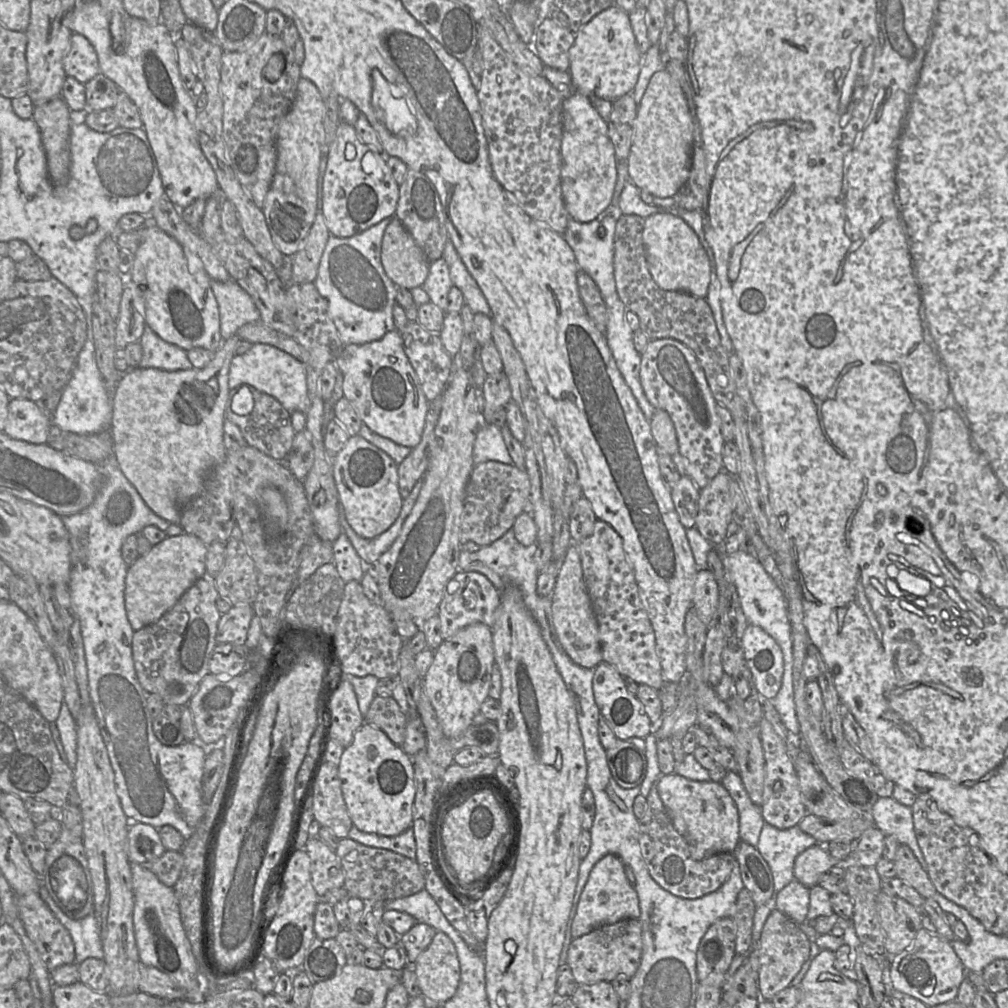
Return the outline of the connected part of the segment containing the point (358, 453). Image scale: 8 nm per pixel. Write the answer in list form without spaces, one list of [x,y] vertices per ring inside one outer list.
[[[360,435],[349,436],[332,461],[333,477],[345,518],[355,533],[373,539],[397,519],[403,499],[398,487],[398,465],[384,451]]]

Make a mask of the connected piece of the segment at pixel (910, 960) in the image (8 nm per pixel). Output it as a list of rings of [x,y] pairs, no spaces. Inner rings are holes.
[[[922,927],[913,943],[893,957],[890,977],[895,990],[932,1007],[957,999],[960,984],[965,977],[967,978],[967,971],[950,942],[941,938],[937,932],[931,934]]]

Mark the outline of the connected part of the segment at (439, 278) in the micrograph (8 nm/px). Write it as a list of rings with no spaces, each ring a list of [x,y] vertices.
[[[443,258],[429,263],[429,272],[421,288],[429,296],[430,302],[438,306],[443,312],[448,306],[447,296],[453,286],[449,268]]]

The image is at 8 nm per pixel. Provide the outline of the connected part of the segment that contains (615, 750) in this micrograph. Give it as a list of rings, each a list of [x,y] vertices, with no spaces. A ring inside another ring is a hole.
[[[617,738],[614,746],[606,750],[606,757],[618,785],[625,789],[641,785],[647,771],[645,751],[628,740]]]

